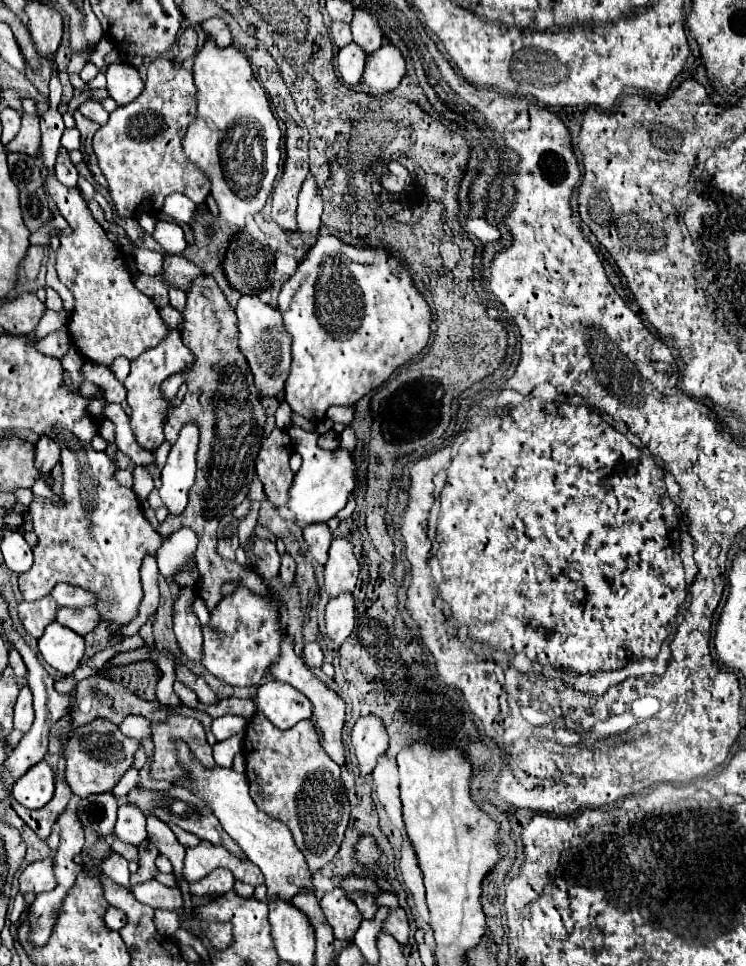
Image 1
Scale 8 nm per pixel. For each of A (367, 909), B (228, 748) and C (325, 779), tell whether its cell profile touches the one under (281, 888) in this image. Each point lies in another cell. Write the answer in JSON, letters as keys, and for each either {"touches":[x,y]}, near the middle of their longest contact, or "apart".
{"A":"apart","B":{"touches":[223,766]},"C":{"touches":[280,821]}}

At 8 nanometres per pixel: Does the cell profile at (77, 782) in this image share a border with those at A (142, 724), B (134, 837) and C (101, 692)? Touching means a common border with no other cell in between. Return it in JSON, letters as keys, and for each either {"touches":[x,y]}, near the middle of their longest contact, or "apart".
{"A":{"touches":[128,737]},"B":"apart","C":{"touches":[94,720]}}

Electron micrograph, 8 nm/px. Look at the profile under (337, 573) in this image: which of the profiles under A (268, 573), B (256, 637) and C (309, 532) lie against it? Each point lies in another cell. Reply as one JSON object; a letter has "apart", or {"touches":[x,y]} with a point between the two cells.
{"A":"apart","B":"apart","C":{"touches":[327,553]}}

